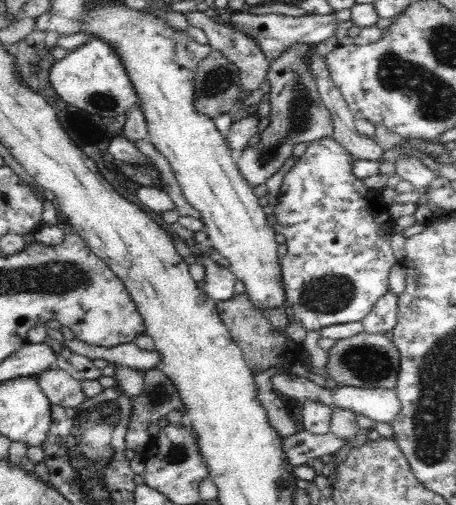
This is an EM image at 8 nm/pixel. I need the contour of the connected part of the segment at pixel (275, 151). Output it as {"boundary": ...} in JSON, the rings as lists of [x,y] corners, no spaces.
{"boundary":[[[296,44],[279,53],[267,69],[266,79],[270,83],[270,112],[263,124],[261,139],[256,147],[249,146],[235,160],[243,180],[251,187],[265,184],[267,179],[277,173],[278,169],[291,157],[297,143],[311,143],[325,137],[332,137],[334,123],[332,115],[321,99],[318,85],[309,69],[306,57],[316,51],[315,46]]]}

